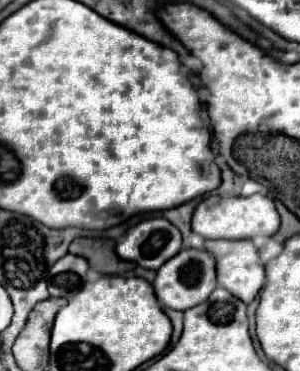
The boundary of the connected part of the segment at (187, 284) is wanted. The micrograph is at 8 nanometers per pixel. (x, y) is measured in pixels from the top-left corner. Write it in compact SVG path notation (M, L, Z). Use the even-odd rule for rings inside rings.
M185 248L179 254L175 254L171 260L167 260L159 270L157 278L153 282L155 296L163 308L171 310L189 310L209 298L209 294L215 290L215 258L207 250L197 248Z

